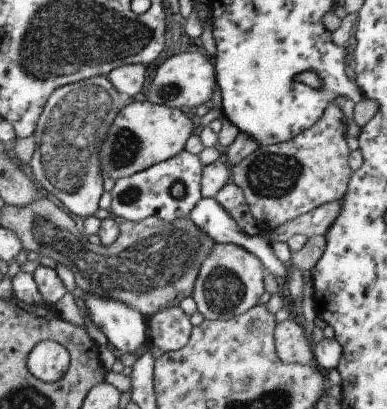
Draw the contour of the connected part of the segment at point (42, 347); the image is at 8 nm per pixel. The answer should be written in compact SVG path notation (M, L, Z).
M38 340L27 355L27 371L43 383L55 383L69 365L69 354L65 347L54 340Z

